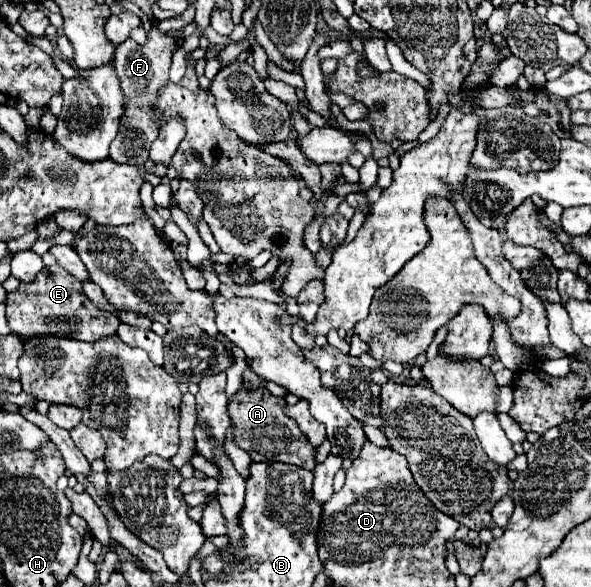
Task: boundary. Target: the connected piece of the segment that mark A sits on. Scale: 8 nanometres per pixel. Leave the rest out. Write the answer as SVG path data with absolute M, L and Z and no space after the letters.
M259 387L257 393L237 391L229 399L229 415L233 423L233 439L237 447L247 451L253 461L281 461L291 463L303 469L315 469L315 449L305 441L297 423L285 417L285 399L273 397L265 387Z

